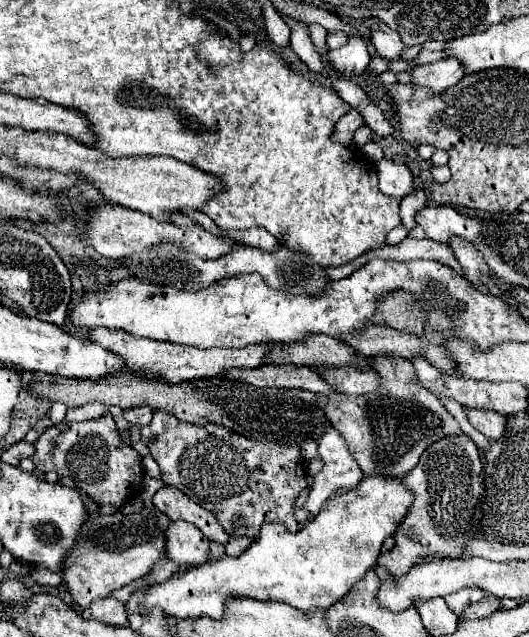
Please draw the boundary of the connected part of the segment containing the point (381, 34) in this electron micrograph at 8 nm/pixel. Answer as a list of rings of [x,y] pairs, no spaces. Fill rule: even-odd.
[[[378,22],[378,28],[372,30],[372,44],[376,46],[376,54],[384,60],[400,60],[404,50],[408,48],[402,38],[398,38],[396,30],[390,30],[386,24]]]

